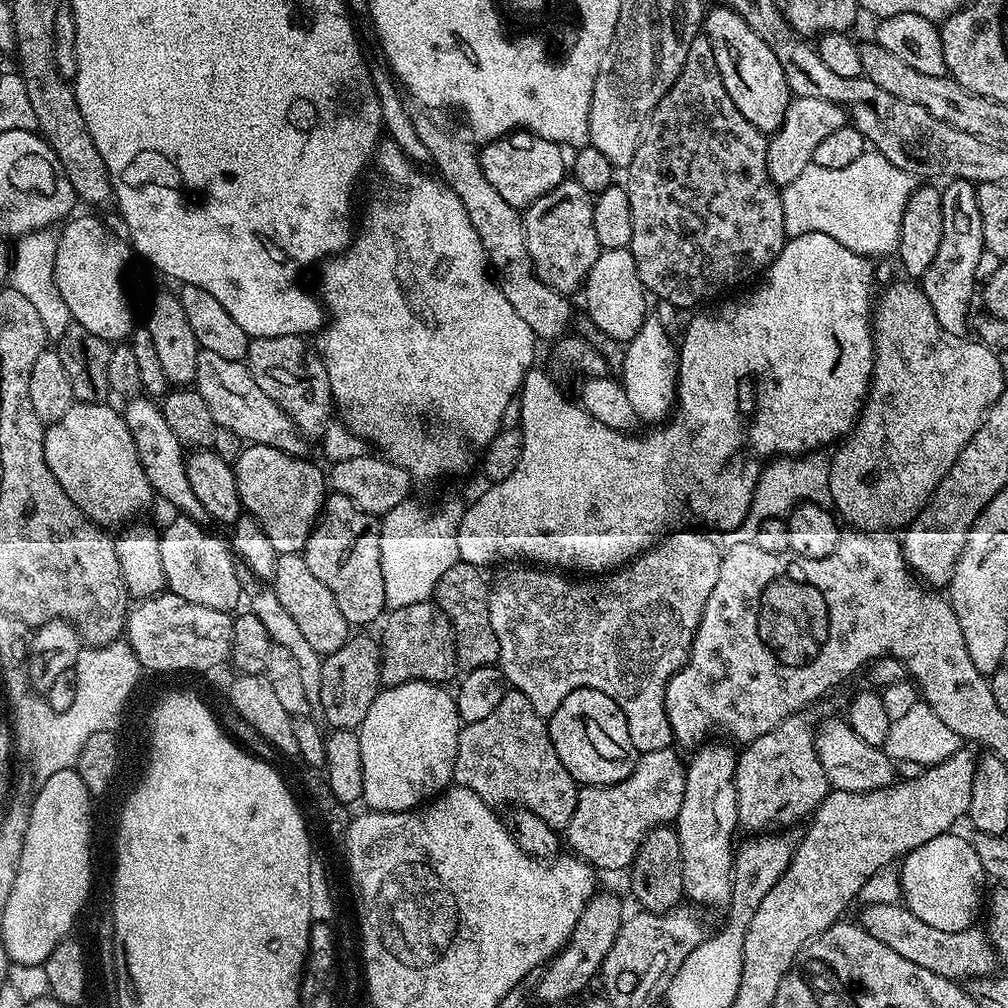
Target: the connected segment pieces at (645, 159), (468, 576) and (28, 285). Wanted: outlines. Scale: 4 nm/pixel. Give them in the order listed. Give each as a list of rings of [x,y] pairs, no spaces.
[[[696,35],[674,86],[654,106],[638,154],[626,169],[630,214],[634,218],[630,251],[634,266],[638,266],[638,278],[656,300],[670,302],[678,310],[692,308],[751,276],[759,277],[784,249],[781,189],[768,176],[768,141],[754,122],[742,118],[742,110],[734,106],[726,86],[722,86],[722,74],[718,74],[718,61],[707,36]]]
[[[458,562],[438,578],[434,593],[434,602],[452,620],[452,629],[456,635],[456,658],[461,669],[481,668],[487,664],[495,665],[500,659],[498,638],[494,634],[494,626],[490,626],[490,606],[488,605],[489,581],[484,581],[485,573],[472,564]]]
[[[42,228],[29,236],[19,237],[15,244],[10,252],[10,287],[34,305],[34,311],[42,317],[42,326],[49,339],[57,340],[74,323],[55,282],[55,252],[58,250],[59,235],[52,228]]]

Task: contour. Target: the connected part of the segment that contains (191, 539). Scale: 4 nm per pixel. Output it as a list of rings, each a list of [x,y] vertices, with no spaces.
[[[180,514],[159,533],[162,550],[162,570],[167,591],[186,598],[186,602],[198,602],[198,606],[210,606],[210,610],[222,610],[231,613],[232,608],[239,609],[242,593],[238,574],[238,564],[234,554],[220,536],[215,536],[202,524],[195,524],[189,516]]]

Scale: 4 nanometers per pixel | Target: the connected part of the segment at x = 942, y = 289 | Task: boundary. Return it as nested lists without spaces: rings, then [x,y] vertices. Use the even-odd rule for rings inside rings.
[[[951,180],[946,186],[941,191],[943,210],[941,241],[929,269],[920,278],[920,285],[930,306],[934,307],[934,316],[938,318],[939,325],[947,333],[964,336],[970,324],[969,306],[973,296],[974,298],[976,296],[975,274],[980,266],[982,254],[985,255],[986,252],[984,231],[980,207],[977,204],[977,187],[968,180]]]

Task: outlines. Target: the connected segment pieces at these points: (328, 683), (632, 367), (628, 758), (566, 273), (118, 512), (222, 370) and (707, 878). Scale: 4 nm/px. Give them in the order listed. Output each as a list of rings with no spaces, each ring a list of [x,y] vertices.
[[[368,636],[349,637],[349,640],[338,650],[323,659],[321,689],[319,690],[319,711],[322,710],[325,720],[331,729],[357,729],[365,720],[365,716],[370,705],[374,702],[380,688],[380,664],[383,651],[381,645]]]
[[[654,314],[642,322],[642,330],[624,345],[624,363],[619,365],[619,379],[634,408],[637,421],[656,426],[669,419],[676,402],[676,379],[680,369],[680,353],[673,333],[667,332]]]
[[[574,690],[562,698],[562,706],[554,710],[554,714],[547,717],[548,733],[550,742],[566,770],[576,779],[577,785],[591,786],[593,784],[617,784],[622,782],[634,770],[638,753],[634,742],[630,742],[630,726],[626,726],[626,714],[620,707],[620,703],[606,694],[602,690]]]
[[[565,178],[550,194],[542,194],[530,207],[523,209],[526,250],[534,270],[546,286],[565,294],[579,293],[590,274],[590,266],[601,254],[598,234],[594,234],[593,193],[582,190],[578,182]]]
[[[79,402],[73,403],[73,406],[70,410],[66,410],[66,414],[62,414],[62,418],[58,418],[58,422],[54,422],[53,424],[47,425],[44,429],[44,457],[46,458],[46,466],[50,466],[50,474],[54,474],[54,478],[58,478],[58,486],[62,486],[62,490],[66,490],[66,494],[70,498],[70,502],[74,502],[74,506],[78,506],[78,510],[82,510],[82,514],[86,514],[90,520],[93,520],[96,524],[99,524],[101,528],[105,530],[112,530],[112,527],[115,524],[124,524],[127,525],[129,522],[127,520],[132,520],[136,515],[139,514],[140,511],[143,510],[144,507],[147,506],[151,500],[154,500],[154,493],[152,491],[152,487],[150,486],[150,482],[146,478],[146,474],[142,470],[142,466],[140,465],[140,459],[138,458],[138,450],[134,446],[134,438],[130,438],[130,430],[126,430],[126,422],[124,421],[123,415],[119,411],[116,412],[111,408],[111,403],[101,402],[99,404],[82,404]]]
[[[201,348],[194,387],[202,394],[202,398],[206,398],[206,406],[210,406],[210,414],[217,428],[234,430],[241,442],[274,446],[274,450],[282,450],[291,456],[309,455],[309,441],[294,426],[294,422],[290,422],[278,402],[269,398],[258,387],[258,382],[254,382],[254,378],[248,373],[247,363],[222,358],[211,350]]]
[[[713,742],[705,743],[703,746],[695,749],[691,753],[691,760],[687,763],[684,777],[686,778],[686,794],[682,798],[682,810],[678,810],[676,819],[674,821],[674,827],[678,834],[678,842],[682,846],[682,882],[684,883],[684,894],[685,897],[693,905],[705,904],[708,908],[720,908],[720,910],[727,909],[728,903],[730,902],[730,894],[732,893],[732,862],[734,859],[734,843],[732,844],[732,835],[738,832],[738,825],[740,819],[738,818],[738,806],[736,805],[736,762],[738,759],[738,752],[735,747],[729,746],[727,743],[724,744],[712,744]]]

